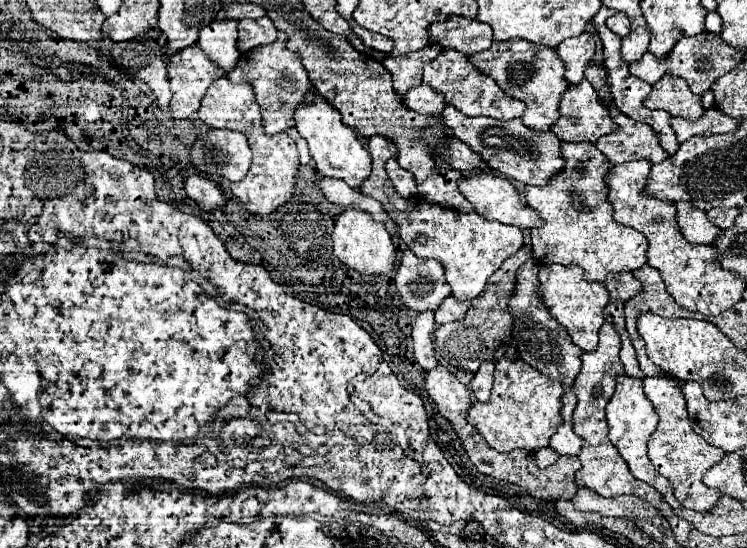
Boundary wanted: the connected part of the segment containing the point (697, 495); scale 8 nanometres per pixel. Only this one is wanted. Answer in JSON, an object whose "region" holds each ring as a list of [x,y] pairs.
{"region":[[[645,378],[643,380],[645,394],[653,402],[653,408],[659,414],[659,424],[657,430],[651,434],[648,442],[648,457],[651,460],[655,470],[671,480],[675,498],[683,504],[683,508],[691,508],[697,512],[709,512],[717,500],[721,498],[719,490],[707,488],[701,478],[703,474],[719,462],[725,452],[721,448],[715,448],[707,444],[699,434],[693,432],[689,418],[687,418],[687,408],[681,392],[681,384],[673,378]]]}

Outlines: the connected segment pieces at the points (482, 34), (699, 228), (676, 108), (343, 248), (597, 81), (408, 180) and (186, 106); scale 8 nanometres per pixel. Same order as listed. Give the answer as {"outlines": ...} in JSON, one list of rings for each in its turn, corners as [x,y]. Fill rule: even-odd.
{"outlines":[[[[451,16],[445,22],[437,22],[429,28],[429,32],[433,44],[455,48],[466,56],[488,50],[493,38],[493,30],[489,24],[463,16]]],[[[677,202],[675,208],[677,228],[689,244],[711,244],[717,238],[719,228],[713,222],[709,222],[703,210],[693,208],[689,202]]],[[[671,74],[655,82],[651,94],[645,98],[645,108],[661,108],[671,116],[687,120],[699,120],[705,112],[701,96],[693,94],[683,78],[675,78]]],[[[345,210],[335,220],[333,230],[333,254],[349,268],[371,274],[371,276],[387,276],[397,266],[397,250],[393,246],[393,238],[385,230],[383,224],[377,224],[367,212],[361,210]]],[[[589,64],[587,66],[587,70],[585,70],[585,78],[595,86],[595,90],[597,90],[597,94],[601,96],[601,100],[603,100],[603,104],[607,104],[607,102],[611,102],[611,92],[609,92],[609,84],[607,84],[607,70],[603,68],[603,66],[595,66],[595,64]]],[[[395,158],[387,160],[385,170],[387,170],[387,176],[389,176],[389,180],[393,182],[395,190],[397,190],[403,198],[411,198],[411,196],[415,196],[415,194],[417,194],[417,192],[415,192],[417,184],[415,184],[415,180],[413,180],[411,172],[403,170],[403,168],[397,164],[397,160],[395,160]]],[[[189,46],[179,54],[179,64],[169,72],[171,80],[171,114],[173,118],[191,118],[205,96],[211,82],[225,76],[215,62],[203,56],[199,46]]]]}

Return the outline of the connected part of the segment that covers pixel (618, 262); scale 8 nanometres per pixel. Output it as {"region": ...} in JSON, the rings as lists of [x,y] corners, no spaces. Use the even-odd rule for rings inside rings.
{"region":[[[561,142],[561,148],[565,158],[563,172],[551,178],[547,186],[525,186],[523,192],[527,204],[535,208],[545,220],[541,228],[531,230],[529,234],[533,258],[541,264],[557,262],[569,266],[571,262],[575,262],[585,270],[585,278],[589,282],[603,282],[611,272],[633,272],[641,268],[647,260],[647,240],[641,236],[641,232],[617,224],[613,220],[613,208],[607,202],[605,176],[613,166],[593,144]],[[575,198],[591,202],[591,210],[577,212],[573,206]]]}

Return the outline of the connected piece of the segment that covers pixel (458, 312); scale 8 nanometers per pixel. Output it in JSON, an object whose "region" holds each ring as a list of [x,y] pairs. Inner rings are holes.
{"region":[[[447,296],[441,302],[441,306],[435,310],[435,322],[445,324],[445,322],[461,320],[467,310],[469,310],[469,300],[461,302],[461,300],[455,300],[455,296]]]}

